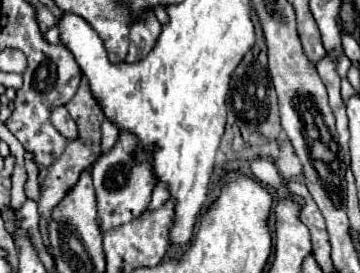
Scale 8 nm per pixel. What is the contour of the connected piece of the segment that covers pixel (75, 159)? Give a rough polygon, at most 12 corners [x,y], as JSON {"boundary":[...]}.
{"boundary":[[81,78],[67,106],[79,128],[41,182],[39,230],[51,256],[51,212],[101,154],[101,106]]}

